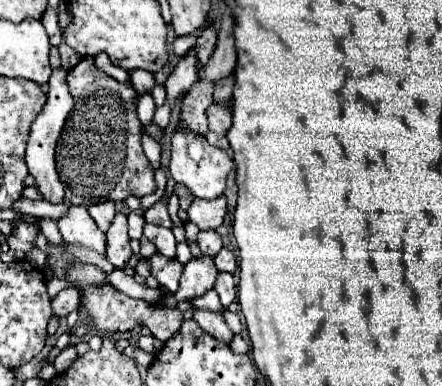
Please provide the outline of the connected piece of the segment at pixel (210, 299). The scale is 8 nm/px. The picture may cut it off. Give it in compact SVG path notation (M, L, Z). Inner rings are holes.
M214 289L206 291L202 297L196 297L194 301L190 301L196 309L210 309L210 311L216 311L216 313L222 313L222 303L218 301L218 293Z

